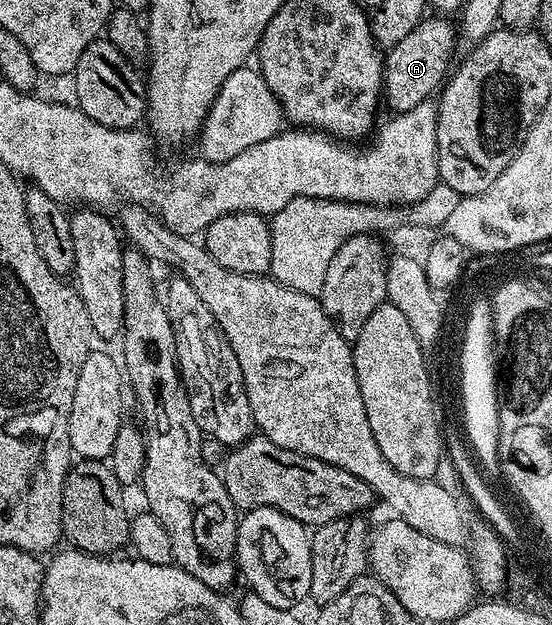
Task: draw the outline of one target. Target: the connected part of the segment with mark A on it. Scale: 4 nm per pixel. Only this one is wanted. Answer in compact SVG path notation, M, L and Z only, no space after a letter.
M431 16L423 17L421 22L416 24L416 28L412 28L412 32L408 32L408 36L404 36L404 40L400 40L400 44L396 44L391 48L391 50L385 55L384 58L384 69L382 72L382 81L384 83L384 102L385 105L388 107L391 106L391 111L394 112L401 112L403 110L411 110L412 108L416 108L416 104L420 104L421 102L427 101L431 97L430 94L433 92L434 89L437 91L439 87L443 85L447 81L448 75L451 73L452 65L450 66L450 57L454 54L454 45L459 45L460 42L460 34L459 31L456 29L455 23L454 26L449 17L446 16L433 16L434 18L430 18Z

